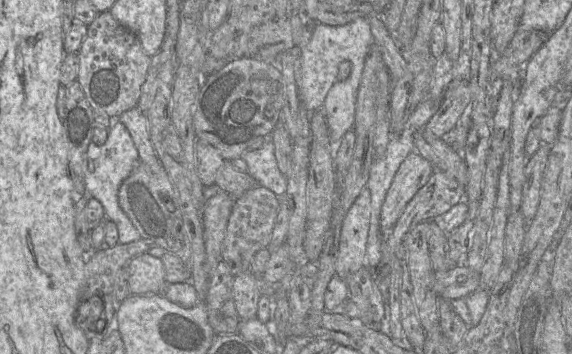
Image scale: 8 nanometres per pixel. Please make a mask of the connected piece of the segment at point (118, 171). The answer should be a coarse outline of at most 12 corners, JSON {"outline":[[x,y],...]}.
{"outline":[[123,123],[91,142],[82,164],[85,191],[116,224],[119,244],[141,239],[118,191],[139,162]]}

